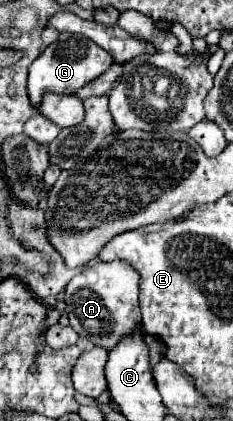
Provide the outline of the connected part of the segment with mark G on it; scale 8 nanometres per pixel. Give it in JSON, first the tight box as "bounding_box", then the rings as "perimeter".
{"bounding_box":[27,33,113,109],"perimeter":[[[59,33],[57,41],[53,41],[29,67],[29,77],[27,77],[29,101],[37,109],[45,93],[65,93],[65,95],[77,93],[83,85],[105,73],[109,65],[113,65],[113,57],[85,35]]]}

